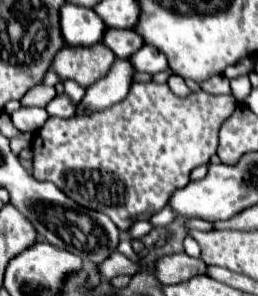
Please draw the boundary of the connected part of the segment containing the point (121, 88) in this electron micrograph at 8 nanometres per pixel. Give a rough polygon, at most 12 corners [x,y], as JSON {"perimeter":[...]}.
{"perimeter":[[116,59],[106,77],[86,89],[78,115],[122,101],[136,69]]}

